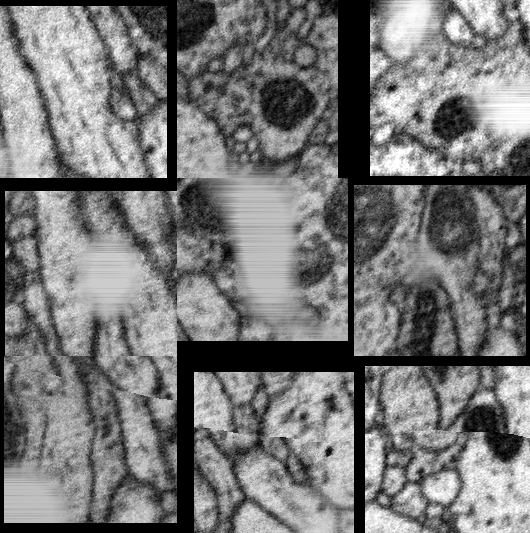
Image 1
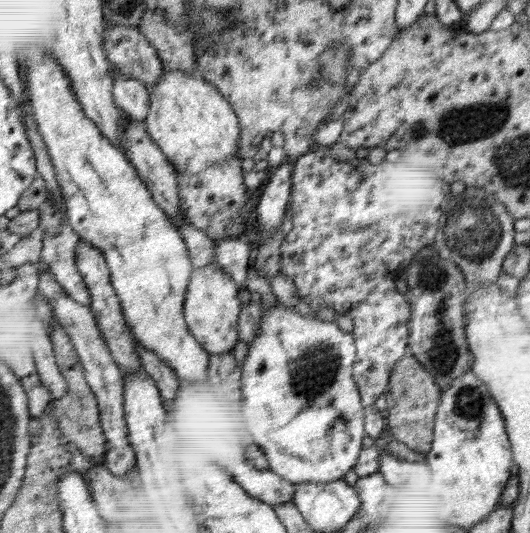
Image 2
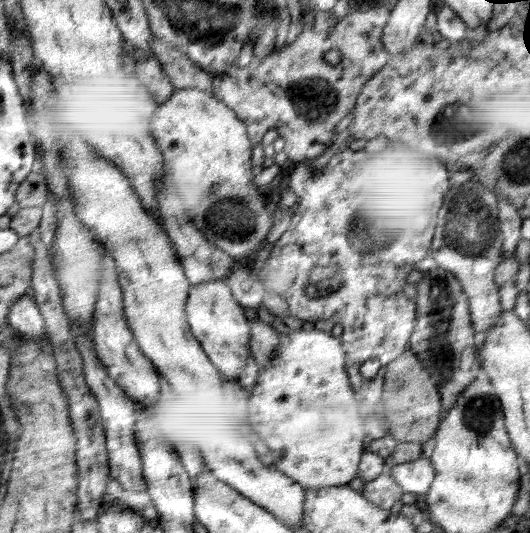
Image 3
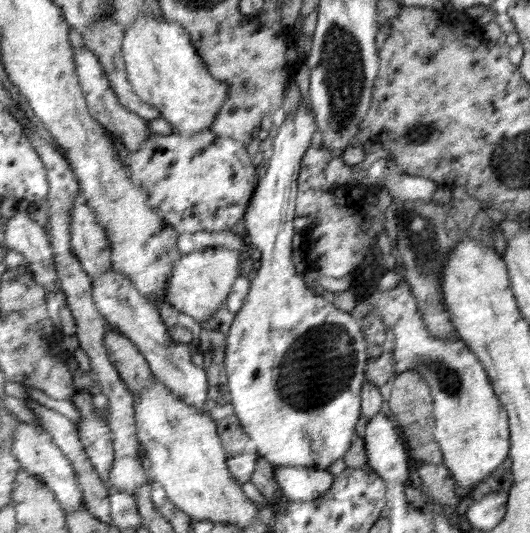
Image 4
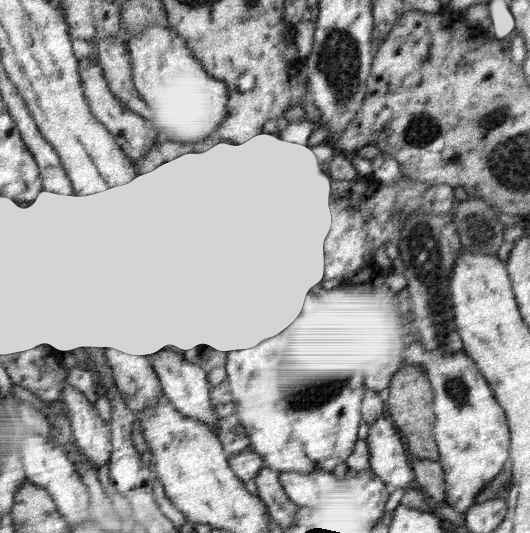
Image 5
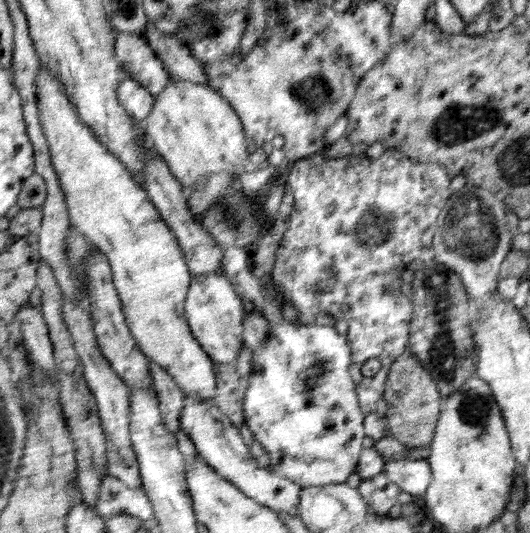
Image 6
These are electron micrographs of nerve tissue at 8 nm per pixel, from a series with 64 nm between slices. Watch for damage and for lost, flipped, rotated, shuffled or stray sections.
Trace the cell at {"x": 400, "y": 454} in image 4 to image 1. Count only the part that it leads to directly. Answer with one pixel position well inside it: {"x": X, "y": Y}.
{"x": 444, "y": 488}

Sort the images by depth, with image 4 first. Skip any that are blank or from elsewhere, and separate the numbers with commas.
4, 5, 2, 6, 3, 1

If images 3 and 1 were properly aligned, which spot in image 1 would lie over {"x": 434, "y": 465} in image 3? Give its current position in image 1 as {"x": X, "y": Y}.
{"x": 457, "y": 477}

